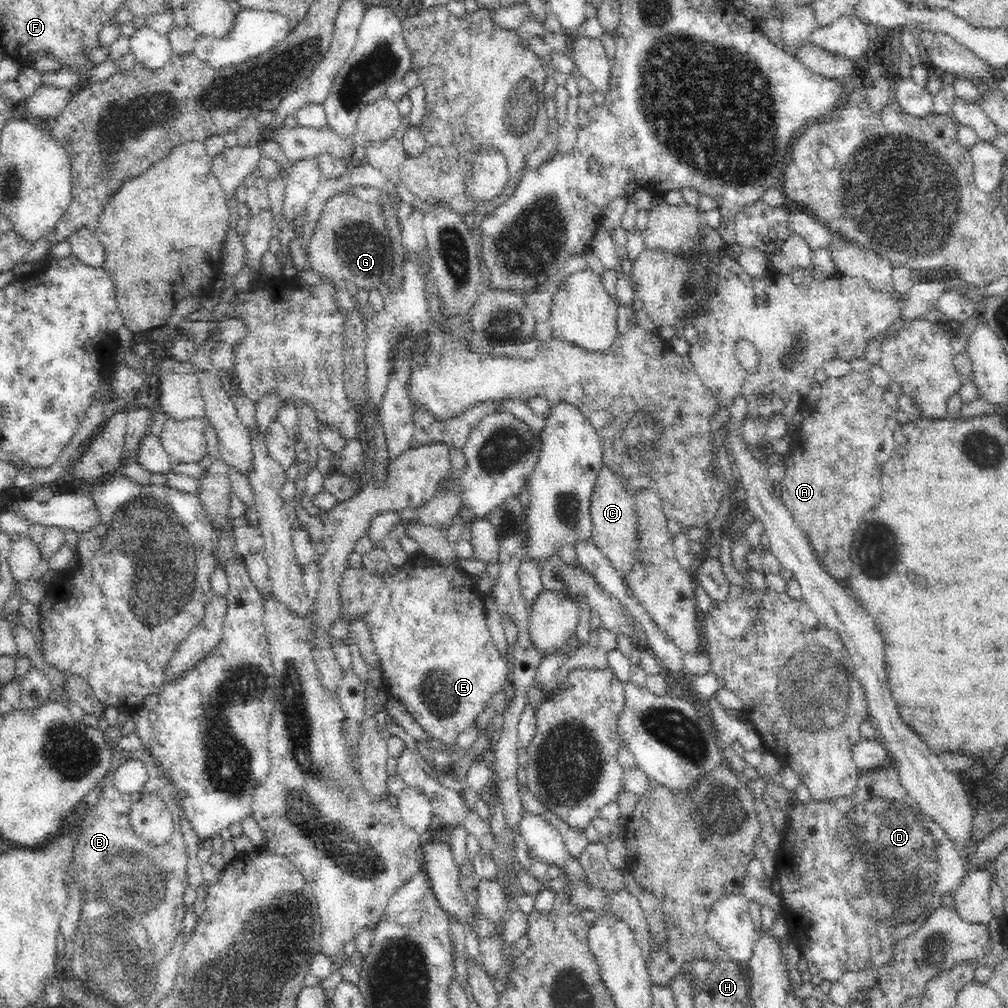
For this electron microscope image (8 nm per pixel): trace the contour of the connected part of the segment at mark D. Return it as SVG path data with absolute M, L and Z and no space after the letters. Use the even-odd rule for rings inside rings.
M890 764L868 772L858 781L858 792L847 800L833 801L832 803L808 804L797 803L786 816L786 827L782 831L780 849L776 852L776 881L780 886L782 916L786 928L806 960L810 974L818 975L824 980L836 982L846 971L856 972L861 968L876 967L889 960L895 940L910 936L930 916L931 912L942 906L942 897L951 892L962 882L966 868L958 849L954 848L946 831L939 828L932 818L924 815L919 805L913 801L901 785L898 772Z

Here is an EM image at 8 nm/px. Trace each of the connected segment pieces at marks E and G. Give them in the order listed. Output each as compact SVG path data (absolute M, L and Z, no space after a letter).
M422 555L411 558L407 564L397 568L393 575L389 575L388 572L379 575L372 574L364 566L360 568L348 567L341 576L339 595L339 618L348 625L361 621L365 624L368 632L371 632L380 669L383 671L384 689L388 692L388 696L399 702L434 739L442 740L447 744L456 744L459 734L475 724L478 714L489 704L492 696L498 694L502 688L509 686L511 676L509 653L504 655L498 649L498 645L494 644L485 611L485 598L482 597L482 592L477 588L475 578L464 570L438 566Z
M346 192L326 201L308 242L306 254L313 273L340 284L350 281L357 289L370 292L382 290L389 283L393 250L381 207Z

